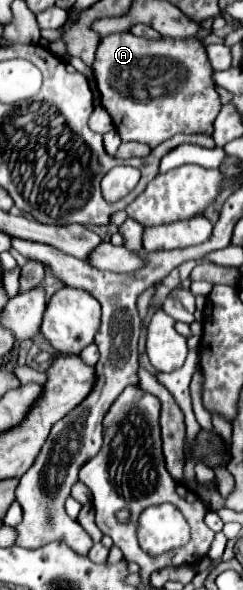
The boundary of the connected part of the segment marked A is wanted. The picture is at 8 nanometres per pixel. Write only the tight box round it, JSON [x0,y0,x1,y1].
[95,31,221,147]

